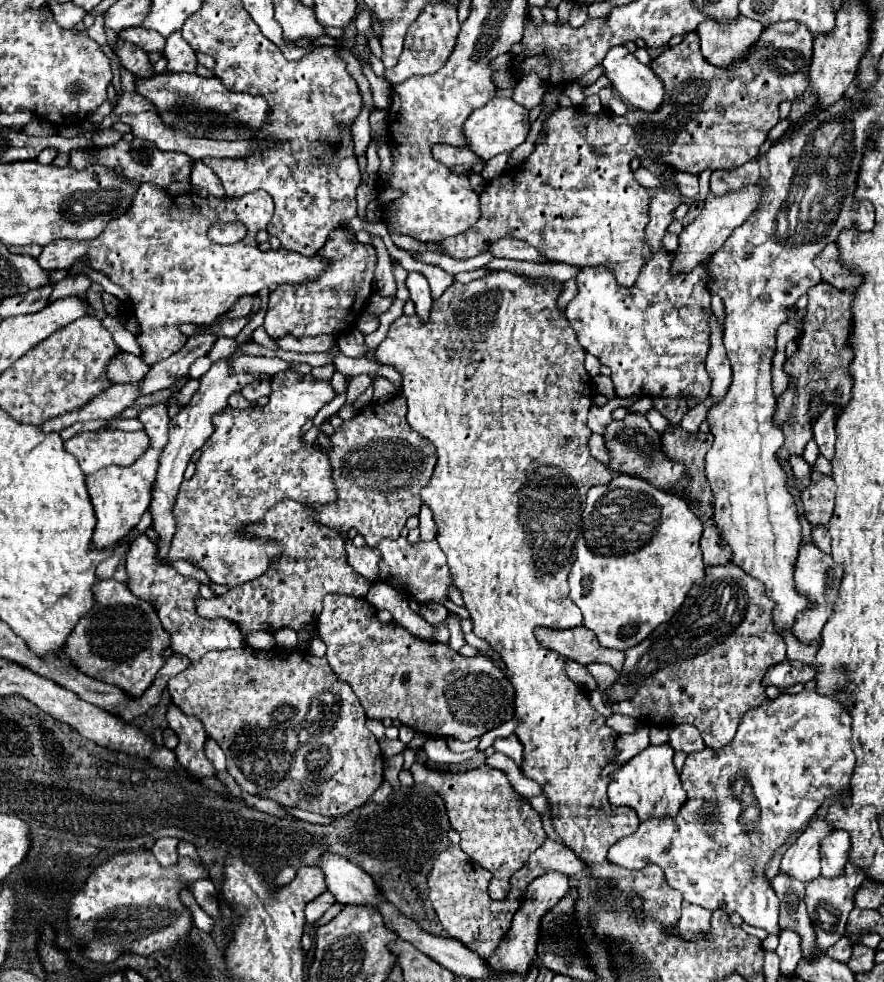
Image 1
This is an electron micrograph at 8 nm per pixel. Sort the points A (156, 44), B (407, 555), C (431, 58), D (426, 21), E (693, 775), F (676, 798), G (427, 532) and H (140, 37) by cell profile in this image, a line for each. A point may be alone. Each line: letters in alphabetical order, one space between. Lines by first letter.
A H
B
C D
E
F
G

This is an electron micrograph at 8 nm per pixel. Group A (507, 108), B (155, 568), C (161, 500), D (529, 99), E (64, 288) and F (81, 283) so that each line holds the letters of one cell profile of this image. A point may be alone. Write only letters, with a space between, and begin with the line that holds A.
A
B
C
D
E F

